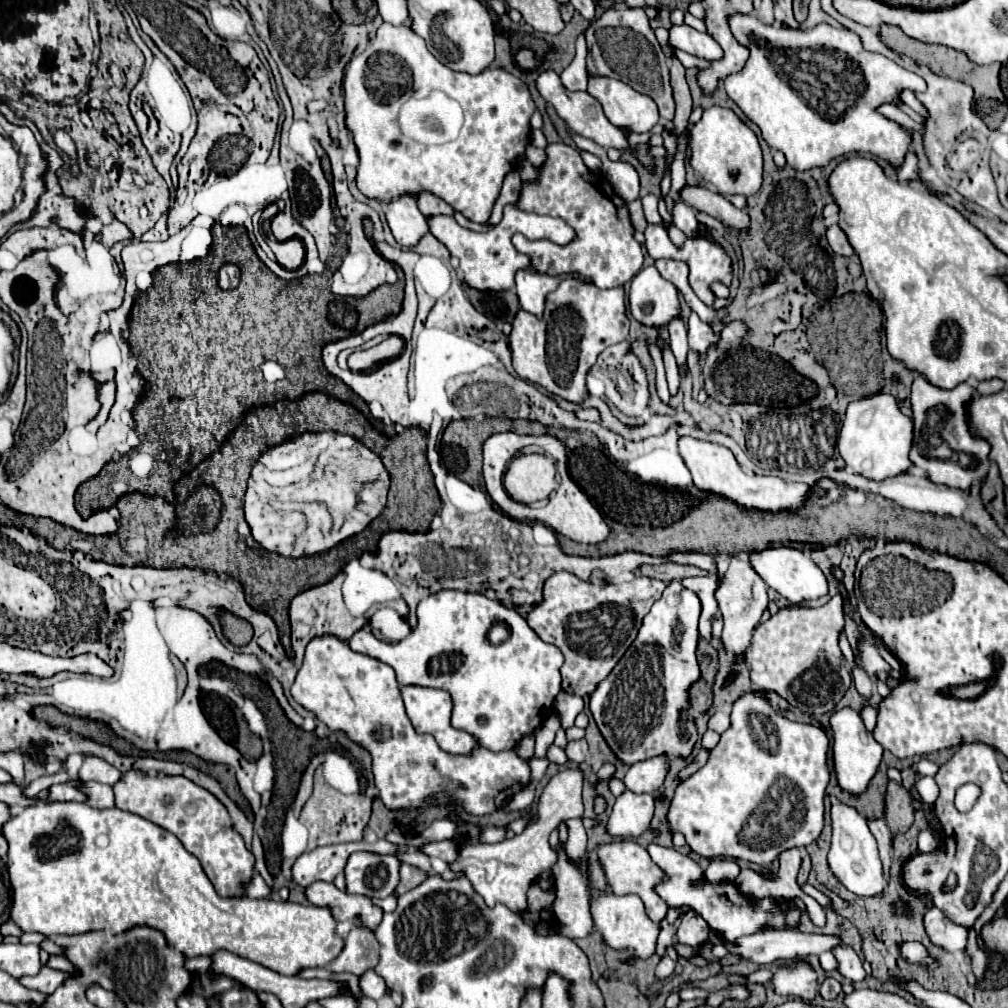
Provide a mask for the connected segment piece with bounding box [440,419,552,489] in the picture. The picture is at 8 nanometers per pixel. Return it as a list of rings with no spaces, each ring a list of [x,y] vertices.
[[[462,419],[462,421],[452,421],[442,437],[440,443],[440,457],[444,467],[456,475],[458,479],[466,481],[468,485],[482,489],[482,445],[484,441],[494,435],[494,433],[504,433],[504,431],[516,431],[520,435],[544,435],[550,433],[552,429],[542,427],[540,423],[530,423],[530,421],[512,421],[512,419],[484,419],[484,421],[474,421],[474,419]]]

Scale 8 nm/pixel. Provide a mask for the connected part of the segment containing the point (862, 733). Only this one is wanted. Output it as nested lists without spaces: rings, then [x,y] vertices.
[[[840,709],[834,711],[832,719],[832,735],[834,735],[834,743],[832,743],[832,753],[834,753],[834,771],[838,775],[838,783],[844,791],[848,791],[850,795],[860,795],[868,789],[872,777],[878,771],[878,765],[882,761],[882,745],[872,737],[872,733],[866,731],[860,715],[854,709]]]

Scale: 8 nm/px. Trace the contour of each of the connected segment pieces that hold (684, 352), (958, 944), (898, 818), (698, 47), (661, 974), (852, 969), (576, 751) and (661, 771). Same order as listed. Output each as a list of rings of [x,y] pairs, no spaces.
[[[676,319],[668,327],[670,333],[670,349],[678,361],[680,367],[686,367],[686,357],[688,357],[688,343],[686,343],[686,325]]]
[[[930,907],[924,915],[924,929],[930,937],[930,941],[936,947],[942,947],[950,953],[960,953],[966,947],[968,941],[968,931],[964,927],[958,927],[954,923],[950,923],[942,911],[938,911],[936,907]]]
[[[890,781],[888,795],[886,795],[886,825],[896,833],[906,833],[912,823],[908,823],[908,803],[910,795],[902,785]]]
[[[674,25],[670,29],[670,45],[680,51],[686,51],[690,55],[710,59],[710,61],[722,59],[722,55],[724,55],[722,47],[710,35],[700,33],[688,25],[680,25],[680,27]]]
[[[664,957],[664,959],[658,963],[658,967],[656,967],[656,979],[668,979],[668,977],[672,977],[674,965],[676,965],[676,963],[674,963],[670,957]]]
[[[841,945],[832,949],[832,953],[838,961],[838,973],[852,981],[852,983],[858,983],[866,977],[866,971],[859,956],[849,945]]]
[[[580,739],[580,741],[568,741],[568,745],[566,745],[566,755],[568,755],[568,759],[570,761],[574,761],[574,763],[584,763],[586,761],[586,755],[588,755],[588,743],[586,743],[586,739]]]
[[[656,755],[646,761],[634,763],[624,777],[624,785],[634,793],[654,793],[662,787],[668,771],[670,771],[670,757]]]

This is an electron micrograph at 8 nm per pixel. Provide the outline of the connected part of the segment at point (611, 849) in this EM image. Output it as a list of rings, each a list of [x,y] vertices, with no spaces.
[[[618,839],[614,843],[600,845],[598,859],[602,859],[602,865],[606,867],[606,879],[610,883],[610,889],[616,895],[626,895],[626,893],[638,895],[644,901],[646,913],[656,923],[666,917],[666,913],[668,913],[666,903],[662,903],[662,899],[658,899],[658,895],[654,895],[654,885],[660,883],[662,879],[666,879],[666,875],[662,875],[662,869],[650,859],[650,855],[644,847],[640,847],[638,843],[634,843],[630,839]]]

